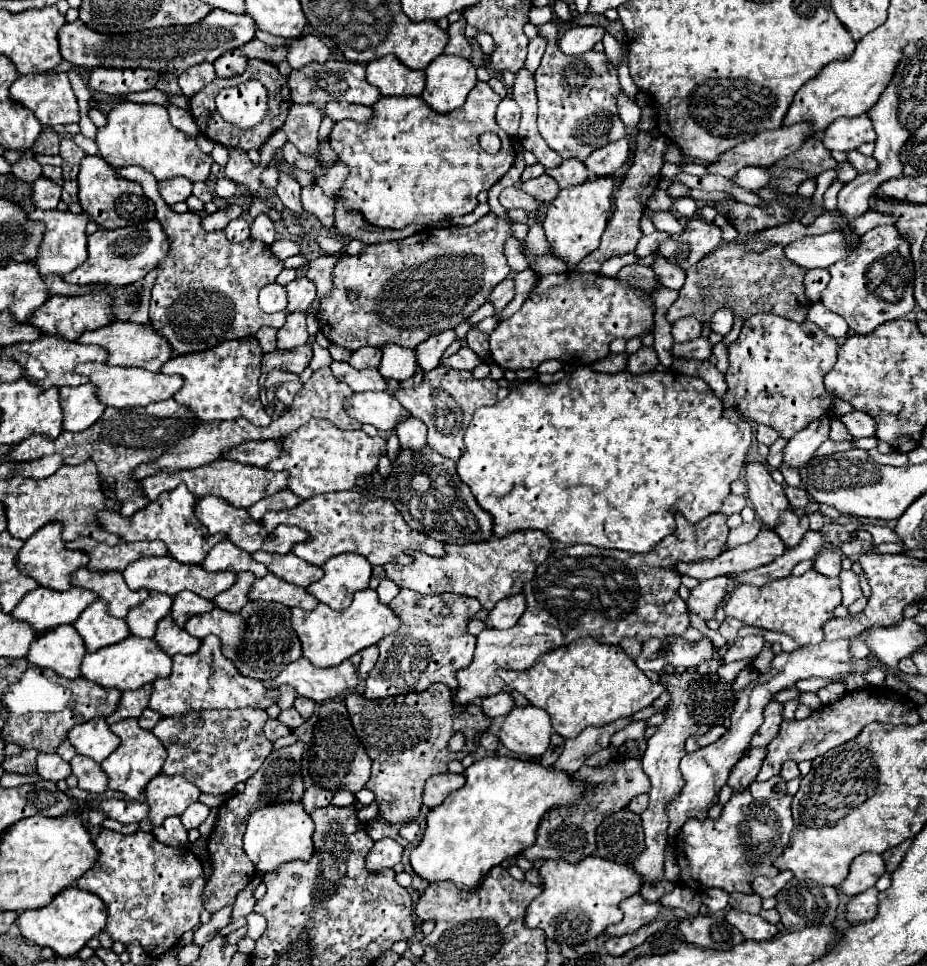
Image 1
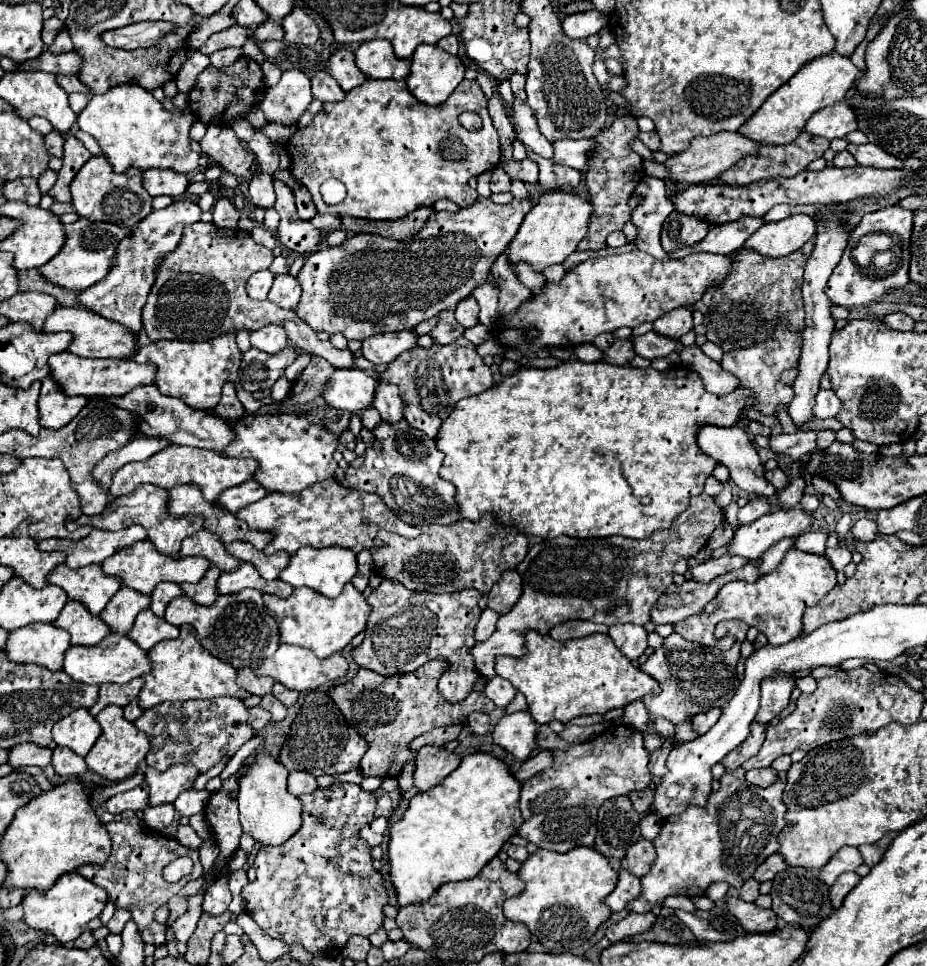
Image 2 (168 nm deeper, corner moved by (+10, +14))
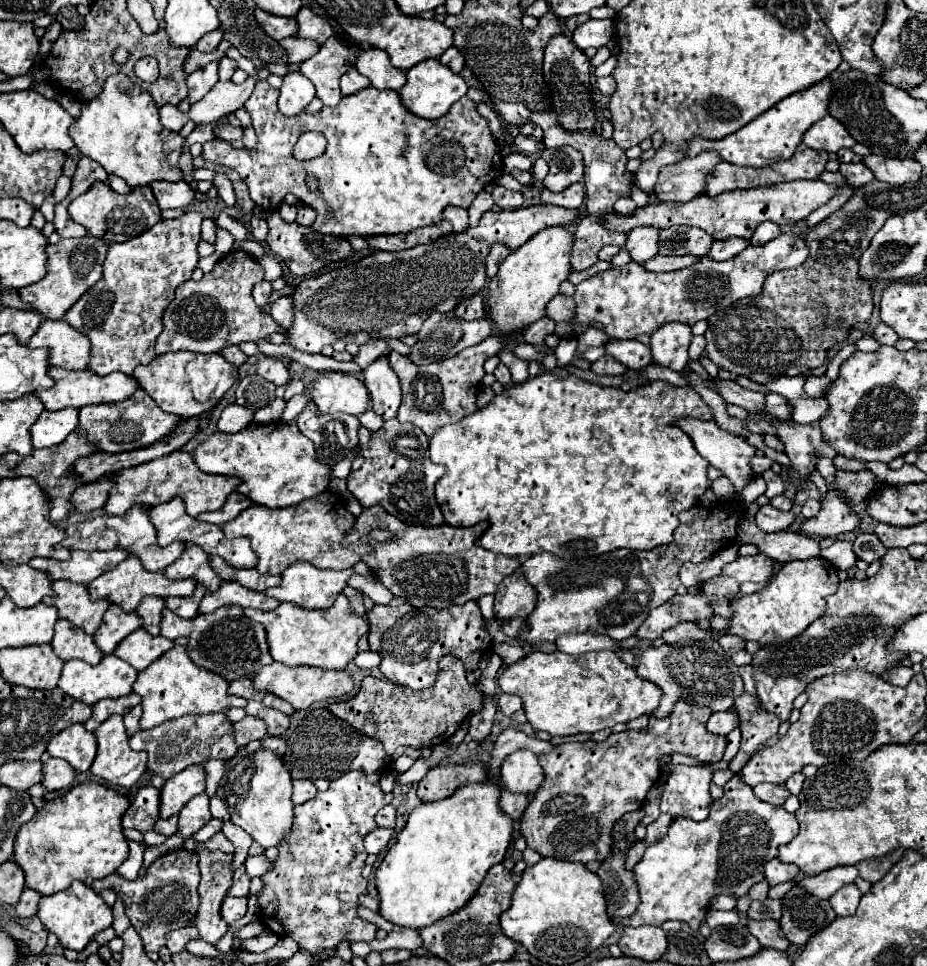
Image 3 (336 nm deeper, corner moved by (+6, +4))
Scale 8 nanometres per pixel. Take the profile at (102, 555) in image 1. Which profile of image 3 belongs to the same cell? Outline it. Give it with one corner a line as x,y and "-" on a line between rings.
122,548
108,550
108,552
72,550
70,560
64,560
64,562
54,560
54,558
32,558
28,564
32,568
50,572
52,580
66,578
70,582
82,584
82,582
92,582
102,572
108,572
114,564
120,564
126,558
128,558
128,552
124,552

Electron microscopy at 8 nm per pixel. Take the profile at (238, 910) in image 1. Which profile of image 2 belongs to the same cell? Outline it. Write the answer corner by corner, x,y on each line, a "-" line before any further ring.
234,870
234,872
228,872
228,886
230,886
230,892
232,892
234,896
238,896
246,884
248,884
246,870

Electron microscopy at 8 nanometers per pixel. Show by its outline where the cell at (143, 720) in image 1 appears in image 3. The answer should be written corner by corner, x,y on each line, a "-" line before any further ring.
134,706
134,708
124,716
124,724
126,724
128,736
134,736
134,734
140,730
140,716
142,716
142,706

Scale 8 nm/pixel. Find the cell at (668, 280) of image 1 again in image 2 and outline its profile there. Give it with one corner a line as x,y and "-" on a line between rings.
644,176
638,182
634,194
640,196
640,204
632,210
632,224
638,230
638,236
634,240
636,248
648,252
658,260
668,260
668,252
664,252
660,246
662,222
674,210
666,192
666,182

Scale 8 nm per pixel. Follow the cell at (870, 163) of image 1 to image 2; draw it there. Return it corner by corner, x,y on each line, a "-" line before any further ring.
848,144
848,152
858,160
860,166
872,166
872,168
880,168
880,166
900,166
904,168
904,162
888,152
884,152
880,146
876,144

